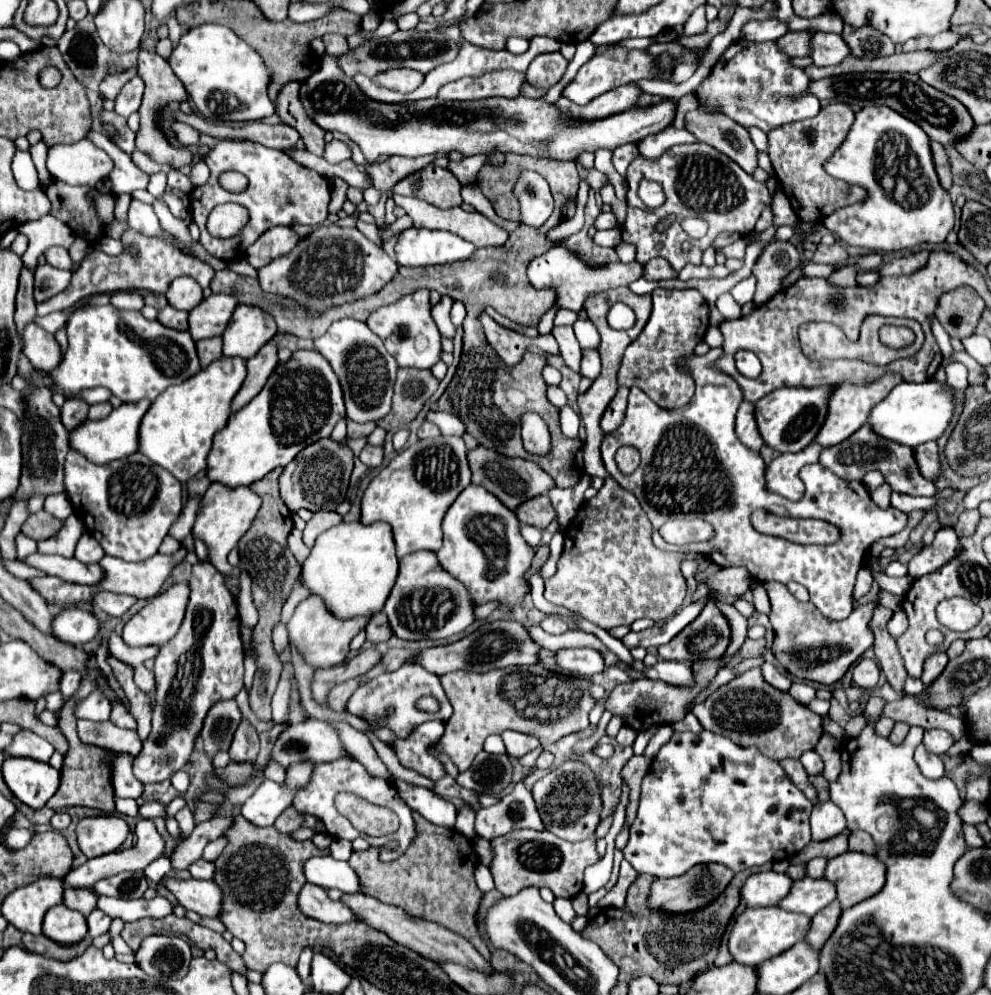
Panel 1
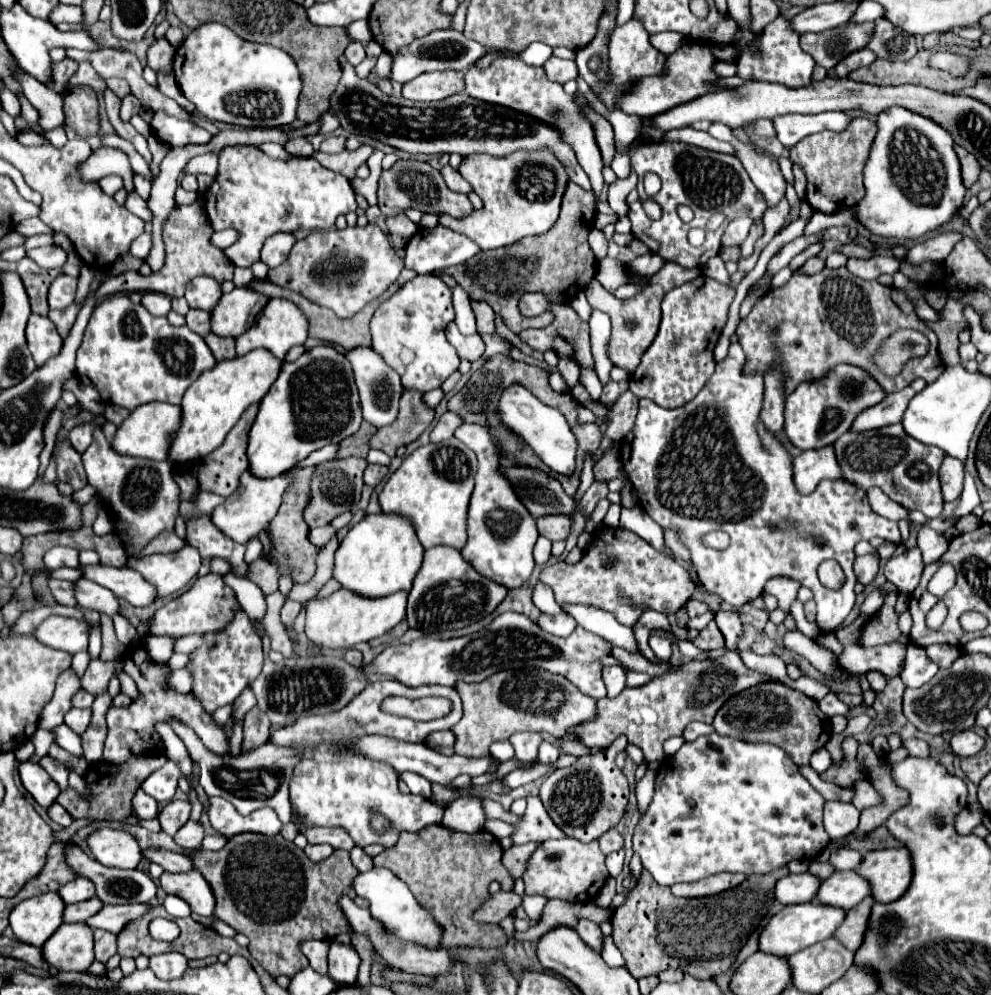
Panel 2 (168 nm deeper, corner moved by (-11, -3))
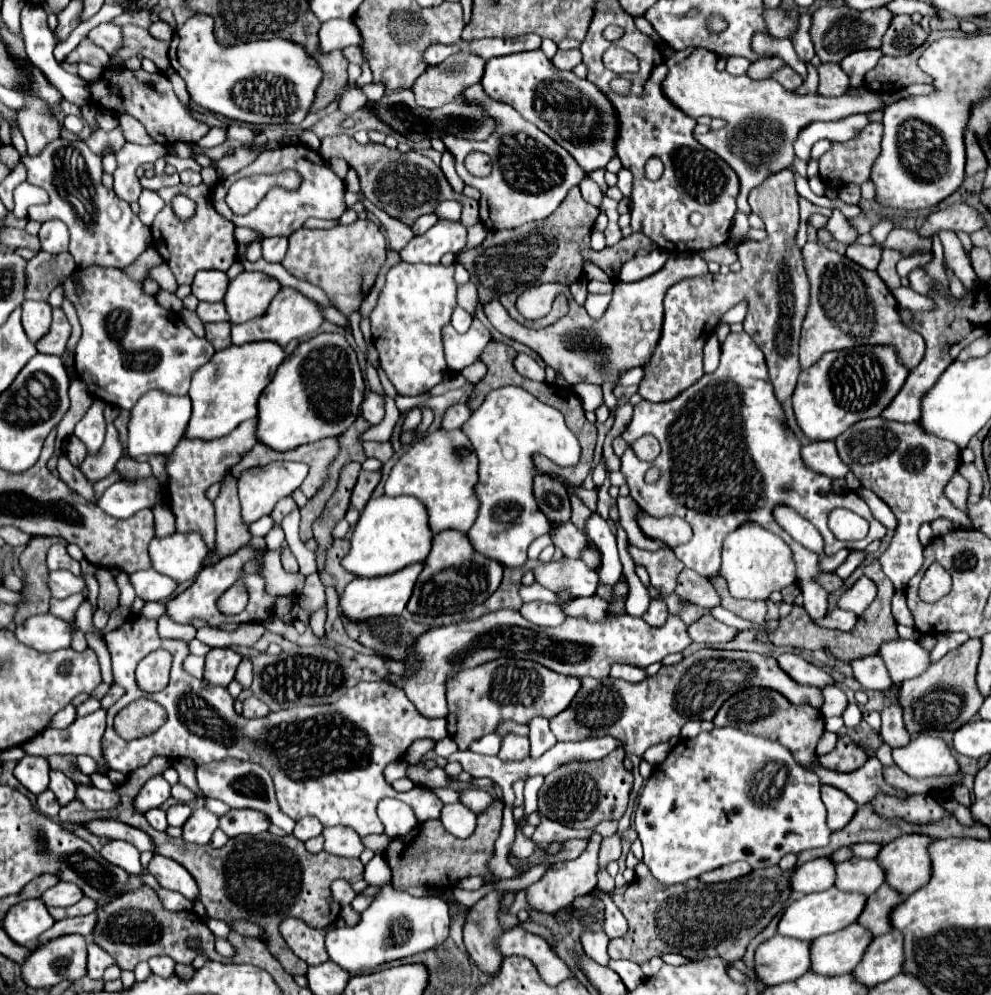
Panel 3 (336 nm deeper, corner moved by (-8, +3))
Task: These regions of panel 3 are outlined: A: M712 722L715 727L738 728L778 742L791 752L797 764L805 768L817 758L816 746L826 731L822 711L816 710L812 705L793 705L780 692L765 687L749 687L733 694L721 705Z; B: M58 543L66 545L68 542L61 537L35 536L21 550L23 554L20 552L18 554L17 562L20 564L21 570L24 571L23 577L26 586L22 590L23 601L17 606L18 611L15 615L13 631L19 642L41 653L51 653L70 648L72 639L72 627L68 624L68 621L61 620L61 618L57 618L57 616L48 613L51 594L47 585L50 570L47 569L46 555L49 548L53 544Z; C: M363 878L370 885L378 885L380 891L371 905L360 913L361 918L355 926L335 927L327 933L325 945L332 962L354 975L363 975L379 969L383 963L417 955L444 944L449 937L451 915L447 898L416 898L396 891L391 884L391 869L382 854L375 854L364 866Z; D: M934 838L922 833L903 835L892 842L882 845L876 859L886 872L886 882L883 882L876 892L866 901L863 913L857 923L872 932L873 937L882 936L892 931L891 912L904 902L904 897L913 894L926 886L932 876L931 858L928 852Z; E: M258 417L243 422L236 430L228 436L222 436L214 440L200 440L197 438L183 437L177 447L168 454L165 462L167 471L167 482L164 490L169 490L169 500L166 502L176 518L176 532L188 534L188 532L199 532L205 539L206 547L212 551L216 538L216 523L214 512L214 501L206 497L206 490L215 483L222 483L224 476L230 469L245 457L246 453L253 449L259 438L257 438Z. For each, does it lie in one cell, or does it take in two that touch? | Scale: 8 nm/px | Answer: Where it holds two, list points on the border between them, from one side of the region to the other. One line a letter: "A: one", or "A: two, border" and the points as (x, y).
A: one
B: two, border (47, 613), (29, 615), (22, 622), (13, 626)
C: one
D: two, border (886, 880), (895, 890), (903, 897)
E: one

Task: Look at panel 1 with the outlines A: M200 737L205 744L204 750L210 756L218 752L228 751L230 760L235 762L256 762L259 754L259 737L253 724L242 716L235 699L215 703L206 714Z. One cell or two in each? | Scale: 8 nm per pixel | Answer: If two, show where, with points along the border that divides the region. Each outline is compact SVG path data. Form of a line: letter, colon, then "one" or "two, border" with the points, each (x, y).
A: two, border (242, 716), (234, 731), (228, 750)

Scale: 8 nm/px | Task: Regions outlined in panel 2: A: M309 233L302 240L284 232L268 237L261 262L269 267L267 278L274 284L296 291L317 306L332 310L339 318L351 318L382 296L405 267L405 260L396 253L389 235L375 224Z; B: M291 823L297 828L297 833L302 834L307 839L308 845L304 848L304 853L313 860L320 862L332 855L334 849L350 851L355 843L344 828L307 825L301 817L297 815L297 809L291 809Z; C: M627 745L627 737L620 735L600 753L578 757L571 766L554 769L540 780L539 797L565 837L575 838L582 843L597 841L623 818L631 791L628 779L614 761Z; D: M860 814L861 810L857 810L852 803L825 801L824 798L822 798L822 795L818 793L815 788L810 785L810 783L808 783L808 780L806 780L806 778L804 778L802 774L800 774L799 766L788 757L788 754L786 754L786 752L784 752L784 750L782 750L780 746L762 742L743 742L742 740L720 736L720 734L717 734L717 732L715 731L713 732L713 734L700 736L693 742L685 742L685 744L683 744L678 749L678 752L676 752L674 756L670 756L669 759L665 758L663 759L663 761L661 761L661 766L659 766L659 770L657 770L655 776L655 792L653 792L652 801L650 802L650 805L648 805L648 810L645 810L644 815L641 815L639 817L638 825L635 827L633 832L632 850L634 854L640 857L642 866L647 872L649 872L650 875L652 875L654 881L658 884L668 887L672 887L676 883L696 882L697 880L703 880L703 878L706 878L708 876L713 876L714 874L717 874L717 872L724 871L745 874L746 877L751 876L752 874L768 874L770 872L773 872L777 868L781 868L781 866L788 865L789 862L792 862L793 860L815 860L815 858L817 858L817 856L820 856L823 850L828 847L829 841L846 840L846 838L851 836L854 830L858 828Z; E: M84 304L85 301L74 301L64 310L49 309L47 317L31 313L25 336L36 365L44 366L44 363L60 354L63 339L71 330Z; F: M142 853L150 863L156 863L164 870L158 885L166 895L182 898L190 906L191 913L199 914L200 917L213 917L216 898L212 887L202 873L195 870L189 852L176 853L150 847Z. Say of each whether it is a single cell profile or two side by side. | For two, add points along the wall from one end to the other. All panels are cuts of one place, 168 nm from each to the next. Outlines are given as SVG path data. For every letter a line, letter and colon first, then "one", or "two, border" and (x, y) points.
A: two, border (297, 240), (287, 257), (279, 265), (269, 269)
B: two, border (308, 844), (329, 843), (335, 848)
C: one
D: two, border (825, 801), (822, 806), (822, 824), (831, 840)
E: two, border (47, 316), (55, 327), (63, 338)
F: two, border (194, 870), (182, 872), (164, 871)

